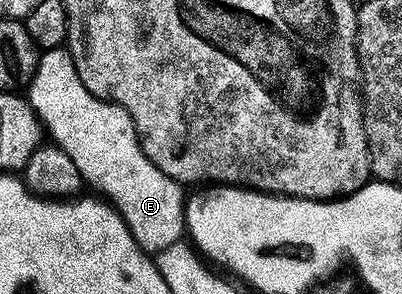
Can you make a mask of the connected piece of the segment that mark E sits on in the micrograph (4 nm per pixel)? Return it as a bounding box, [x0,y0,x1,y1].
[26,47,185,254]

